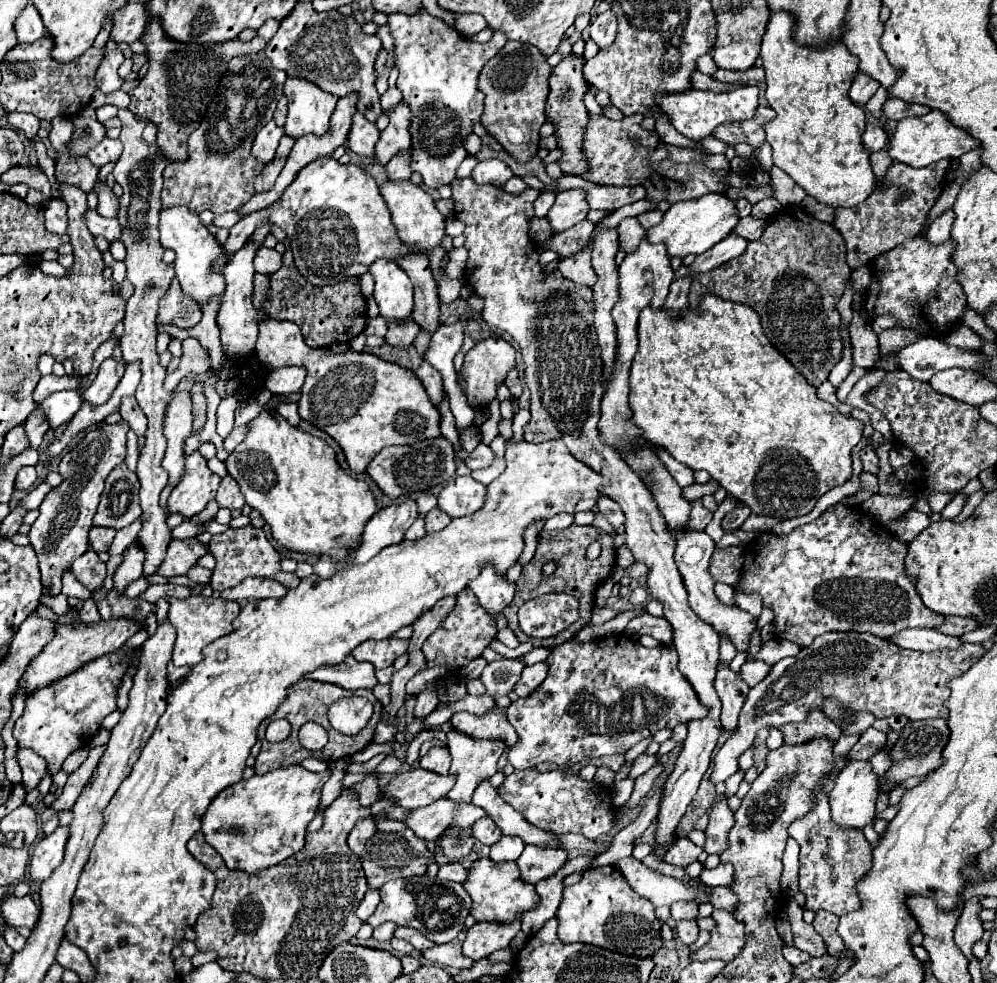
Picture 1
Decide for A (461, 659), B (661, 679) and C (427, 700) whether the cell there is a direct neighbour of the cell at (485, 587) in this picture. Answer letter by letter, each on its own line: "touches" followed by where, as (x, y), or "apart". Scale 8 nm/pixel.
A: touches (483, 607)
B: apart
C: apart

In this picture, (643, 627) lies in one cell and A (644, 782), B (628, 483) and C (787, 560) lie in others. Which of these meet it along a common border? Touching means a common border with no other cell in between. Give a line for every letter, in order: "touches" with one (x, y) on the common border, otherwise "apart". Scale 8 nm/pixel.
A: apart
B: touches (670, 626)
C: apart

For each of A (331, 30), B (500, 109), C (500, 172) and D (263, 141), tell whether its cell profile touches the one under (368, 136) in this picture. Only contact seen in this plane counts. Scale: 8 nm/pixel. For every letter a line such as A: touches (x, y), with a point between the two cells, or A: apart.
A: touches (367, 118)
B: apart
C: apart
D: apart

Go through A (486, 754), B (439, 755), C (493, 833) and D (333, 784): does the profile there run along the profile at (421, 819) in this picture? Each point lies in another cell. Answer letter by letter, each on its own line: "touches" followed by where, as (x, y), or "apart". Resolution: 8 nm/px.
A: touches (456, 801)
B: apart
C: touches (477, 820)
D: apart

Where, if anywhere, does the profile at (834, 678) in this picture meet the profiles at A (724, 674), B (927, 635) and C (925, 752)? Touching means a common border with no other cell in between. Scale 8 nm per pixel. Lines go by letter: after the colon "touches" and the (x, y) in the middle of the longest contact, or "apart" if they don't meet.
A: touches (739, 713)
B: touches (921, 650)
C: touches (928, 718)

